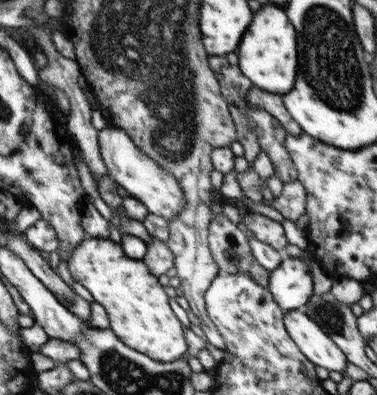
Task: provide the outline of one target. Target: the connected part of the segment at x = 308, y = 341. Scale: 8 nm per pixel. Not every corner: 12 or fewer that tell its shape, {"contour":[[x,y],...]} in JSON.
{"contour":[[298,309],[284,315],[292,341],[310,362],[345,372],[344,352]]}

